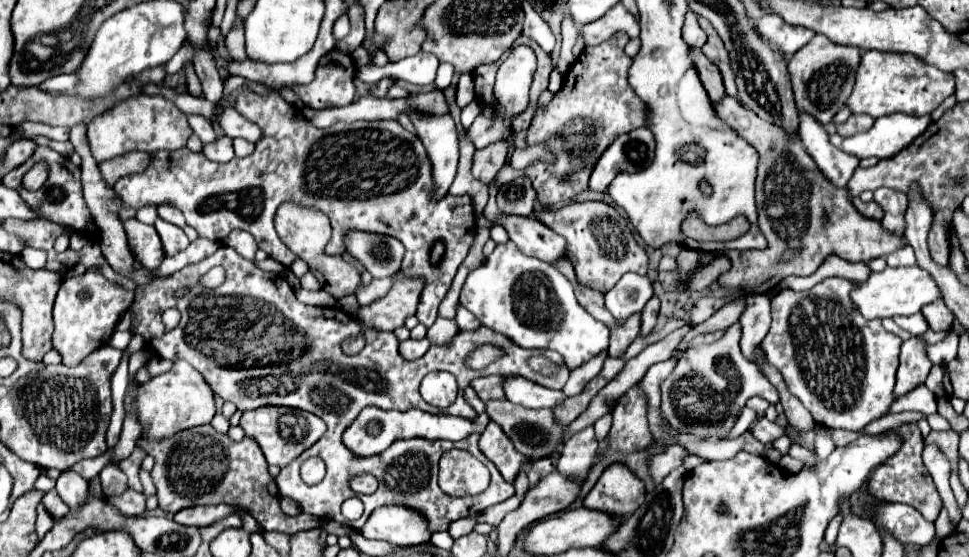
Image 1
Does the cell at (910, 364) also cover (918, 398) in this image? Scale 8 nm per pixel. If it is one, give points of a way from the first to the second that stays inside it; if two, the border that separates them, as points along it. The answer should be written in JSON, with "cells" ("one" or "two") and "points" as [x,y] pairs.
{"cells":"two","points":[[894,400],[897,400],[902,396],[907,396],[911,391],[913,391],[913,389],[919,388],[921,385],[925,384]]}

